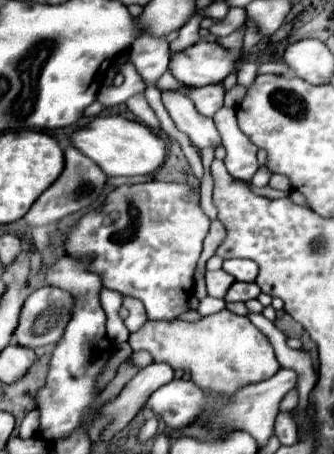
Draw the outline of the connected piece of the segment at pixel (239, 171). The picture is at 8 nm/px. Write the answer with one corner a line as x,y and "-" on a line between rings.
222,107
214,117
214,123
220,131
224,149
226,149
226,159
224,165
228,173
236,179
250,181
252,175
258,171
258,161
256,161
256,151
254,145
250,145
250,139
240,133
236,125
236,115
234,109

